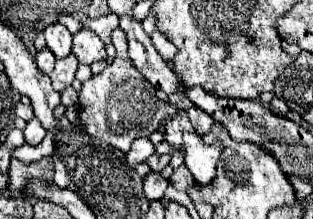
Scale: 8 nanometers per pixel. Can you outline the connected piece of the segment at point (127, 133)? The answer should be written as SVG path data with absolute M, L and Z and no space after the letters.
M116 28L112 32L112 44L116 46L114 62L82 84L82 90L78 94L80 96L78 120L84 126L86 134L122 152L128 152L134 138L150 136L152 132L160 130L160 124L164 124L162 104L156 98L154 86L150 86L150 82L146 82L146 78L142 78L142 74L130 62L128 40L122 28Z

